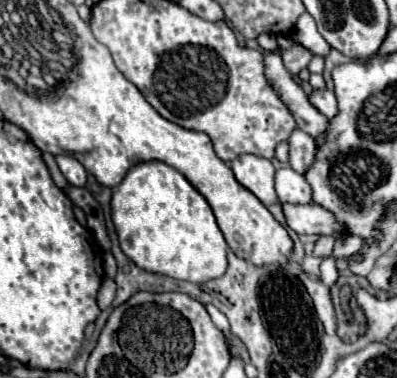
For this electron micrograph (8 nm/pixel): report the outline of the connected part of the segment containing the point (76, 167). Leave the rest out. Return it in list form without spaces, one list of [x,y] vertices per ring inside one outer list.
[[[55,155],[55,161],[63,173],[63,177],[75,185],[75,187],[83,187],[85,181],[87,181],[87,171],[83,169],[83,165],[71,157],[71,155]]]

